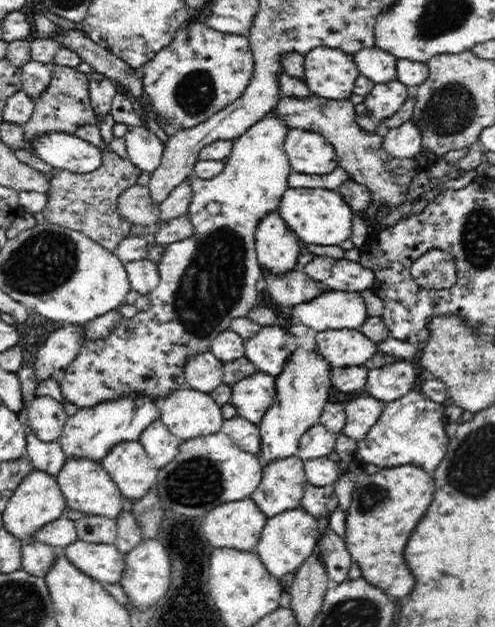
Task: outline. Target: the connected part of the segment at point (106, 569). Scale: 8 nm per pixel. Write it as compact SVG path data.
M76 539L62 552L70 560L70 563L85 575L101 583L119 585L118 582L124 574L126 560L114 543L93 544Z

